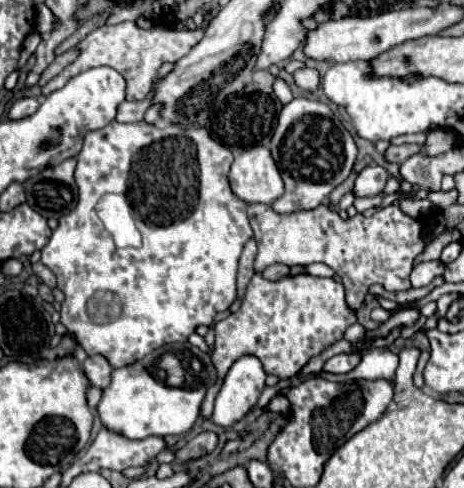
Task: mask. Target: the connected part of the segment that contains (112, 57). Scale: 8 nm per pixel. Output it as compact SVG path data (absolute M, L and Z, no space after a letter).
M121 22L115 26L101 26L95 28L93 32L89 32L79 44L77 44L77 58L75 62L71 62L59 76L55 76L53 80L49 80L43 88L41 88L41 98L49 96L51 92L59 90L61 86L65 86L65 82L89 68L95 66L111 66L113 70L117 70L125 82L127 82L127 100L143 100L149 90L151 90L151 82L153 76L157 74L157 68L163 62L173 62L183 58L185 54L189 54L189 50L201 42L201 38L205 36L205 30L175 30L173 26L161 22L155 24L153 28L139 28L135 22Z

